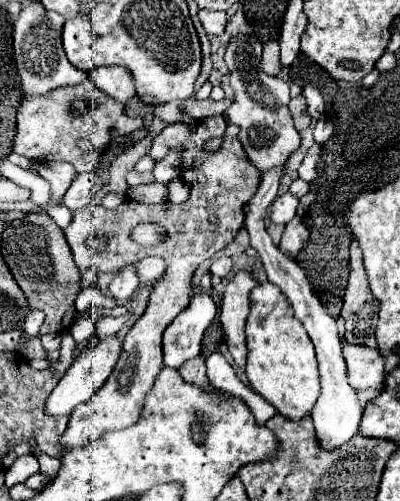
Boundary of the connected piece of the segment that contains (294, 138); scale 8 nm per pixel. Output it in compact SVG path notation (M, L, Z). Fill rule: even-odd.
M235 35L229 39L225 51L225 63L231 71L229 85L235 93L235 101L223 113L227 123L239 127L239 141L247 151L249 159L259 171L267 171L269 167L287 163L289 155L299 147L299 133L293 125L291 113L287 109L289 103L289 83L263 73L261 69L261 43L253 35Z

